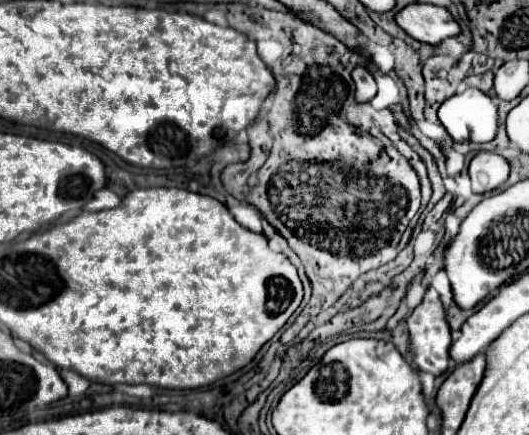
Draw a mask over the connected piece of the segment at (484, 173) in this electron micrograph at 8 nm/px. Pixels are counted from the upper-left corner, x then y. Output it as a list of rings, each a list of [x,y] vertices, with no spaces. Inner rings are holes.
[[[479,152],[469,164],[471,188],[475,194],[491,192],[499,188],[509,176],[509,164],[495,152]]]

